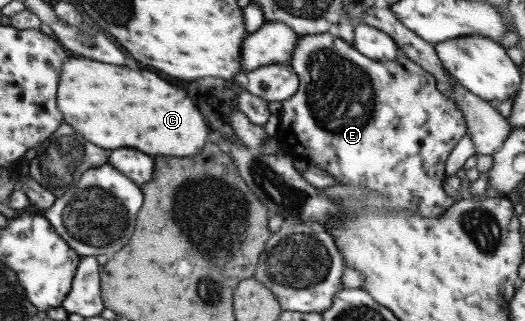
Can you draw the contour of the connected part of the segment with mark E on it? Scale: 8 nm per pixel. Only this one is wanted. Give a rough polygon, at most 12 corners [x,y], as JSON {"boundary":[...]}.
{"boundary":[[303,35],[277,139],[421,217],[456,104],[399,51]]}

